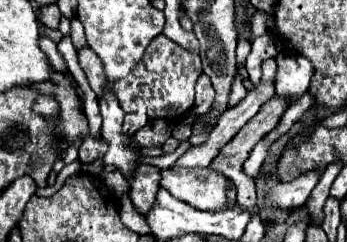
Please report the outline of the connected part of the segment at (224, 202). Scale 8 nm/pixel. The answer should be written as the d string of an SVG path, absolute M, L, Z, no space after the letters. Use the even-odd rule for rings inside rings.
M162 169L162 179L160 179L160 187L168 189L176 199L186 201L188 205L200 209L200 211L224 211L224 209L232 209L228 205L228 179L224 179L224 175L214 173L210 169L180 169L180 171L172 171L172 169Z

